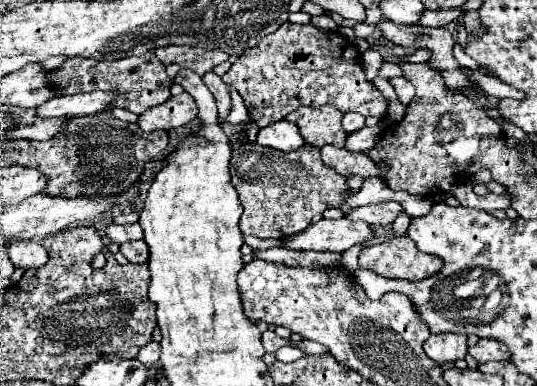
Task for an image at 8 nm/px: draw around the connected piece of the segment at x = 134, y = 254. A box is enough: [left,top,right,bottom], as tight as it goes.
[120,240,148,264]

